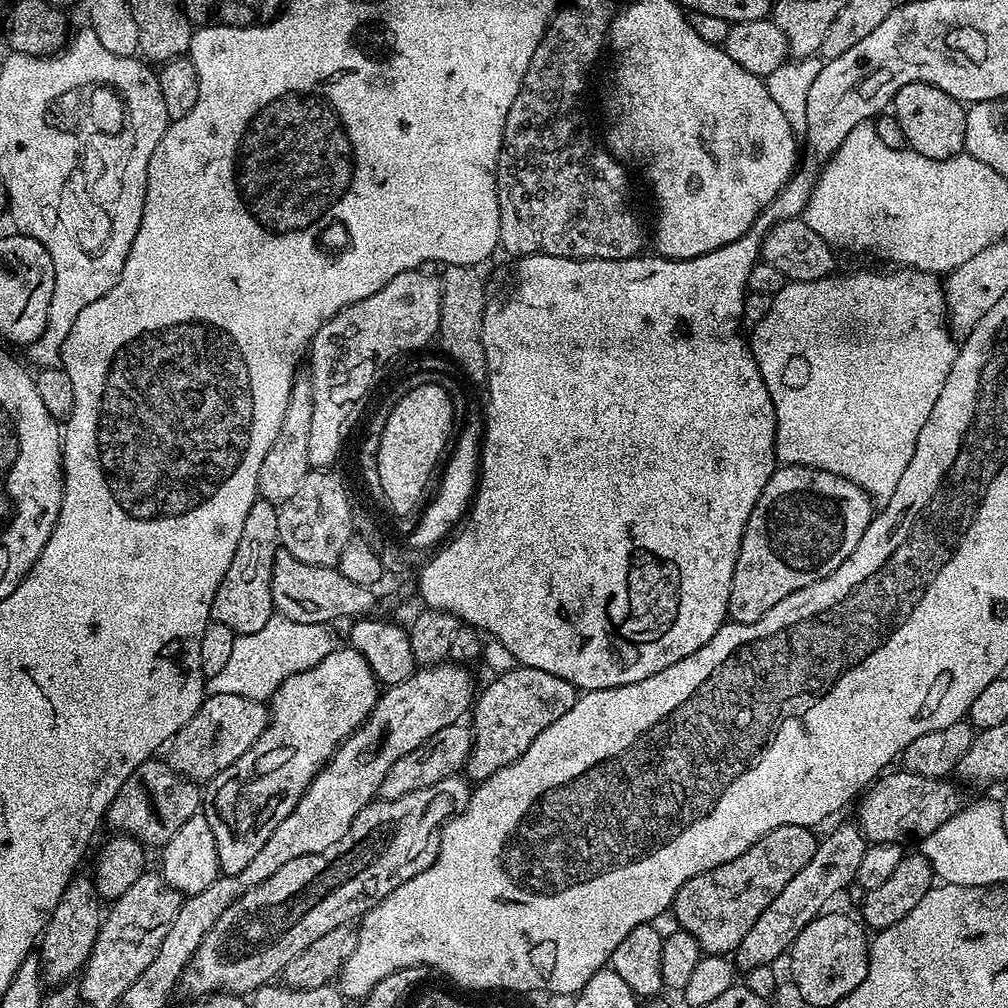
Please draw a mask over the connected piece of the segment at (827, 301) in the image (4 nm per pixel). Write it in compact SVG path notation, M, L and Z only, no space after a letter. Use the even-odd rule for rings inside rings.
M914 268L892 271L896 272L888 272L885 276L879 276L876 272L848 272L845 276L833 274L810 282L794 280L785 283L784 288L772 297L770 310L766 310L766 318L762 318L762 322L758 322L751 329L752 340L750 336L752 357L774 402L777 461L784 466L801 464L846 478L867 492L876 502L886 502L890 494L894 494L906 466L910 466L918 434L922 426L926 426L926 418L930 418L930 410L934 410L938 394L942 394L942 386L950 375L950 366L954 366L958 347L957 341L952 341L954 336L948 323L948 303L944 300L941 277L935 272L917 272Z

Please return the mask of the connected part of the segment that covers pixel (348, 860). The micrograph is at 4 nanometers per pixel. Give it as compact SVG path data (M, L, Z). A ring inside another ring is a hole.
M457 774L442 778L442 782L434 782L434 786L426 790L414 790L414 794L406 794L402 798L373 800L358 810L358 818L350 822L350 830L346 830L346 834L342 834L334 846L326 846L326 850L294 858L294 862L286 862L286 866L274 870L266 882L254 886L254 890L246 890L238 902L231 904L222 918L214 922L206 938L202 938L198 950L194 950L194 958L190 958L180 979L179 991L189 992L192 998L213 994L247 997L256 989L273 983L283 973L286 962L302 954L310 942L322 938L322 934L338 926L359 921L379 900L384 900L394 890L398 890L398 886L410 882L410 878L430 867L440 849L440 834L444 825L457 812L464 811L470 797L472 788L469 781Z

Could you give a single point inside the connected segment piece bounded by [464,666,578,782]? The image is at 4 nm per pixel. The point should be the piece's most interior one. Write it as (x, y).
(515, 707)

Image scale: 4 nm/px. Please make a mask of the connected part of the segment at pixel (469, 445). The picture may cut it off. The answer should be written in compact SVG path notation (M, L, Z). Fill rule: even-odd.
M470 417L457 442L453 443L451 452L441 469L440 484L436 494L427 501L427 504L421 511L421 518L418 524L413 528L410 536L406 539L409 548L418 551L427 551L426 548L437 547L465 517L473 498L475 497L476 485L479 481L480 468L480 450L482 447L483 429L480 418ZM457 522L457 524L456 524ZM456 524L456 525L455 525Z

